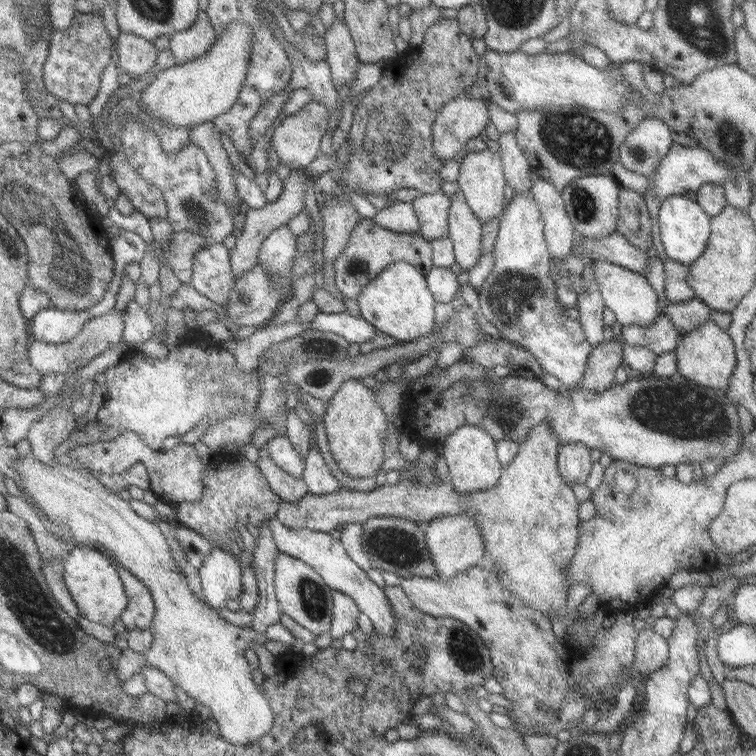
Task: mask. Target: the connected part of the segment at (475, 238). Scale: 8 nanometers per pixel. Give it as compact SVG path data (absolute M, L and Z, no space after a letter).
M459 190L448 196L446 237L452 242L455 264L468 271L480 257L482 222L470 211Z

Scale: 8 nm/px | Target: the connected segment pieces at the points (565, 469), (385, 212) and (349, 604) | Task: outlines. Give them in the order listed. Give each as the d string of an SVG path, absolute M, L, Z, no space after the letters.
M561 444L557 449L556 468L568 485L584 484L590 473L592 460L589 448L583 444Z
M393 202L377 210L372 219L391 232L418 234L418 218L411 203Z
M334 591L334 620L330 625L332 638L341 640L343 636L355 632L359 628L361 614L355 600L339 591Z

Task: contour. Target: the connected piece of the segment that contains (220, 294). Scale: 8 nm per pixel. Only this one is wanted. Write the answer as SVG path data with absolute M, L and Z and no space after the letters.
M211 243L198 251L193 262L190 284L199 294L221 307L229 302L231 290L236 283L230 254L231 250L223 243Z

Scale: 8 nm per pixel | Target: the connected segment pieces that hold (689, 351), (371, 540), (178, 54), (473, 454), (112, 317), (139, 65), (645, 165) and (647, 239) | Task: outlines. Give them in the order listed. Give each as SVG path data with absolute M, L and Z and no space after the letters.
M707 320L704 324L681 336L673 352L676 358L676 373L684 380L712 390L724 391L728 386L735 367L734 349L726 332L712 321Z
M368 518L363 524L363 546L367 550L367 558L377 568L385 572L392 572L399 579L407 579L412 576L433 579L435 568L425 548L424 528L423 524L411 522L405 518Z
M201 11L199 18L187 30L175 32L169 40L169 48L175 56L176 64L181 65L207 54L218 36L208 13Z
M461 425L442 439L441 454L449 475L447 482L458 493L484 491L499 479L502 466L496 458L495 441L481 427Z
M111 310L102 316L88 320L85 327L66 344L49 344L44 341L32 340L28 349L28 360L30 364L43 376L49 374L65 374L77 371L88 364L93 358L100 356L111 346L116 346L124 340L124 310Z
M121 33L116 39L118 70L134 79L147 76L157 64L159 51L155 44L135 34Z
M645 118L623 138L617 161L625 170L647 177L672 144L671 131L661 120Z
M619 187L616 232L639 251L651 248L651 221L641 194Z

